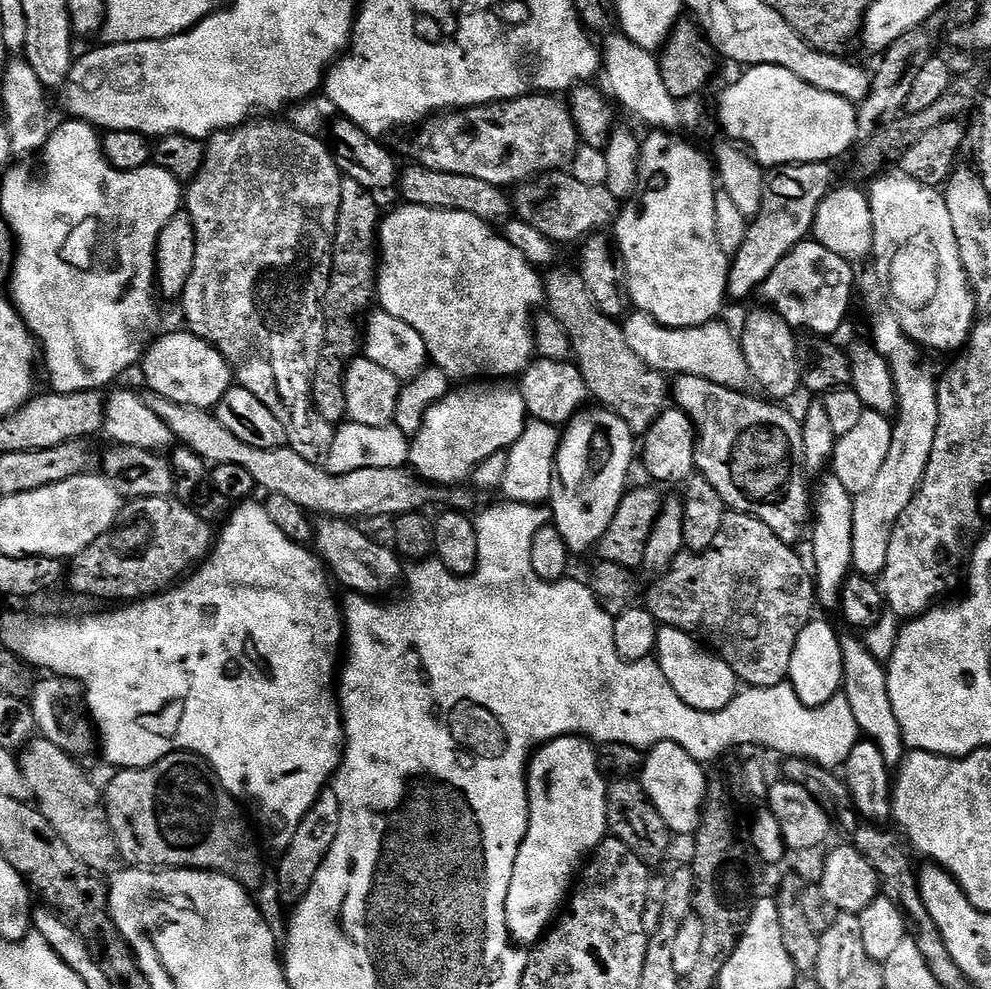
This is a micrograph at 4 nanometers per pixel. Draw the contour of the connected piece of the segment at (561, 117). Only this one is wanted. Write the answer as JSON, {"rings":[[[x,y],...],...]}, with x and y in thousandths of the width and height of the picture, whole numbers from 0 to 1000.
{"rings":[[[534,95],[518,101],[507,101],[503,105],[453,111],[427,122],[422,132],[424,134],[416,146],[419,165],[434,172],[446,172],[450,176],[470,176],[470,180],[482,180],[510,192],[576,167],[581,159],[581,151],[586,149],[585,138],[573,113],[572,104],[557,95]]]}

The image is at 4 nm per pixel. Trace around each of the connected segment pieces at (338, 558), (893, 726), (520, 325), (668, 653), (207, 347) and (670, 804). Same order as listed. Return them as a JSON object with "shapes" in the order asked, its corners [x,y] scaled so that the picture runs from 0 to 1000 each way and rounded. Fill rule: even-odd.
{"shapes":[[[[326,523],[317,534],[317,557],[328,575],[337,583],[338,589],[351,595],[347,597],[372,605],[384,604],[399,593],[403,582],[405,585],[405,563],[395,553],[386,554],[381,547],[374,546],[365,535],[355,530],[358,529],[347,524]]],[[[853,642],[849,646],[850,665],[852,666],[852,695],[850,703],[858,710],[858,719],[862,721],[862,730],[866,730],[871,747],[882,750],[890,758],[897,778],[907,778],[914,763],[914,753],[910,746],[910,734],[906,734],[906,725],[898,710],[896,680],[893,672],[879,659],[871,646]]],[[[411,204],[397,209],[383,224],[379,280],[382,310],[398,322],[406,322],[410,330],[418,330],[430,346],[435,367],[460,386],[521,382],[539,363],[537,327],[539,316],[551,303],[549,285],[533,262],[496,231],[493,223],[478,220],[478,216]]],[[[667,634],[662,641],[660,666],[666,672],[672,690],[680,694],[680,702],[705,720],[724,720],[740,708],[745,699],[741,677],[721,658],[715,657],[699,640],[683,635]]],[[[189,334],[164,340],[150,348],[143,365],[145,384],[154,392],[152,395],[172,406],[217,414],[218,407],[236,388],[234,371],[227,366],[226,359],[216,349]]],[[[664,750],[653,757],[644,792],[649,795],[664,823],[668,823],[668,831],[672,831],[679,846],[697,846],[706,834],[706,822],[710,820],[715,790],[715,786],[710,785],[710,777],[707,769],[696,766],[696,762],[692,762],[692,758],[680,750]]]]}

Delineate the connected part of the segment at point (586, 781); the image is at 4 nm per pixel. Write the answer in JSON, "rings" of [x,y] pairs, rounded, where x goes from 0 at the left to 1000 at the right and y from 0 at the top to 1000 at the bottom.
{"rings":[[[565,744],[554,752],[546,752],[533,769],[533,838],[523,859],[523,868],[519,868],[515,904],[511,904],[513,945],[522,956],[540,957],[545,953],[570,917],[587,875],[612,847],[615,790],[603,779],[601,761],[598,749],[590,745]]]}

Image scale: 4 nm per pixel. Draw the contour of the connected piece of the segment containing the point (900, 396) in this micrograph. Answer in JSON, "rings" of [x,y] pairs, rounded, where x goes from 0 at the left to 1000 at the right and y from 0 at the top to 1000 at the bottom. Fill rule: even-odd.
{"rings":[[[876,273],[876,276],[869,278],[866,283],[866,295],[872,298],[872,311],[876,314],[876,320],[880,323],[880,341],[878,341],[879,347],[885,354],[888,355],[888,359],[894,362],[894,366],[900,372],[900,381],[904,387],[904,415],[902,418],[902,428],[900,430],[900,442],[898,443],[898,455],[895,456],[894,465],[890,470],[890,475],[886,476],[883,480],[883,486],[875,492],[874,497],[863,503],[860,519],[862,520],[862,548],[860,549],[860,572],[861,575],[866,579],[869,578],[869,583],[872,584],[884,584],[891,579],[892,573],[894,572],[894,556],[898,556],[898,540],[902,536],[902,532],[906,528],[906,524],[910,520],[910,516],[914,516],[914,512],[918,512],[920,505],[924,503],[924,496],[928,493],[928,488],[930,483],[934,479],[934,471],[938,467],[938,455],[942,455],[942,439],[947,439],[947,402],[945,401],[945,393],[947,391],[947,386],[945,382],[935,380],[930,373],[924,369],[924,356],[926,356],[925,349],[921,348],[919,342],[917,342],[914,337],[910,334],[910,330],[906,326],[906,322],[901,317],[900,312],[896,310],[894,306],[894,300],[892,297],[891,290],[888,283],[884,280],[883,274]]]}

